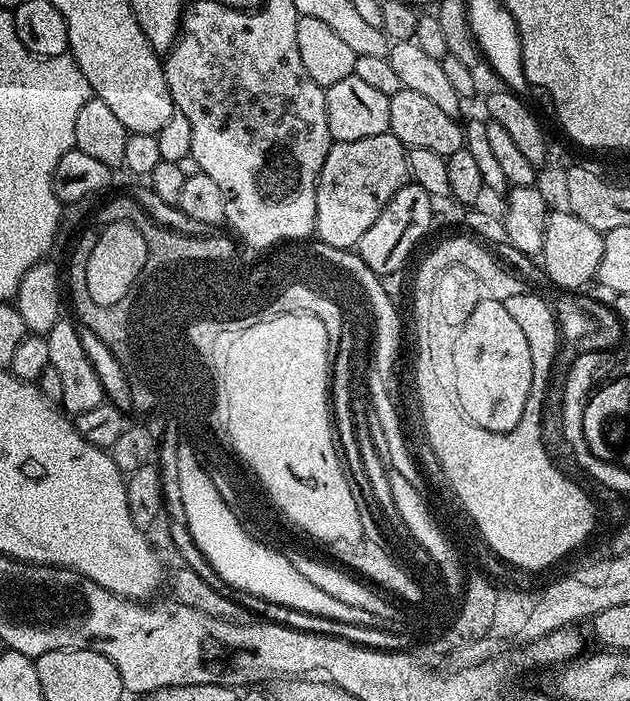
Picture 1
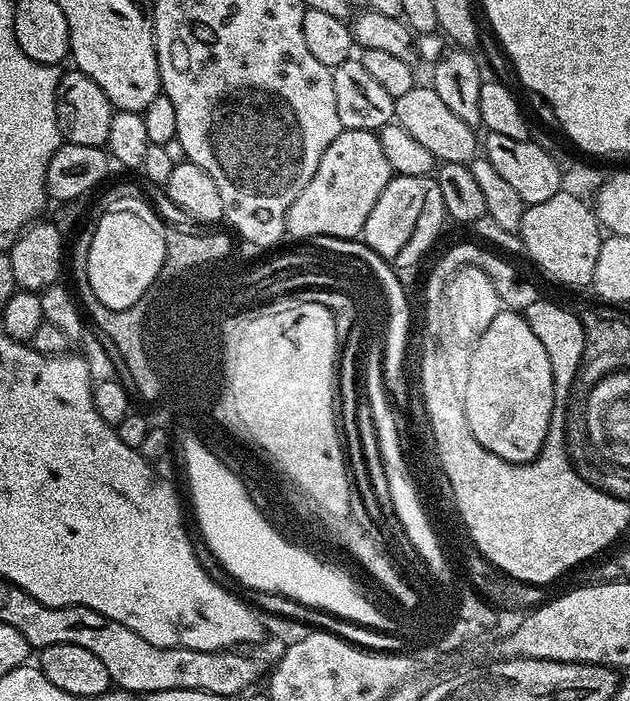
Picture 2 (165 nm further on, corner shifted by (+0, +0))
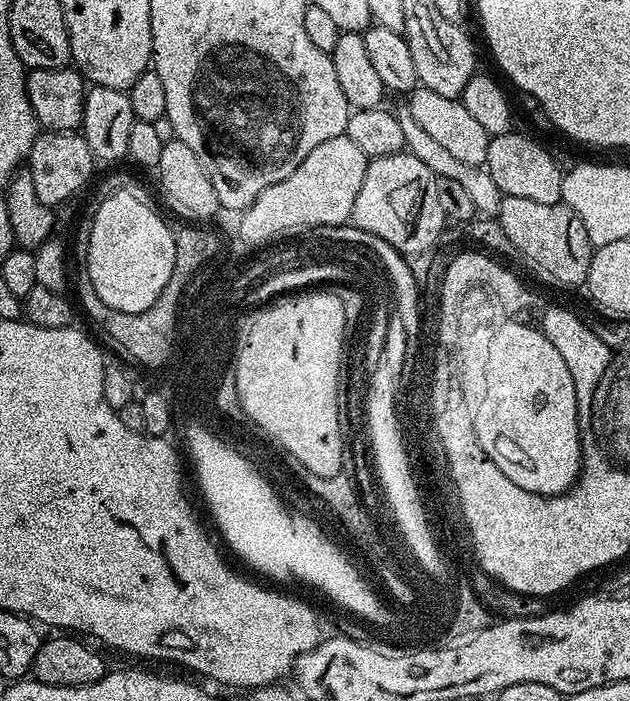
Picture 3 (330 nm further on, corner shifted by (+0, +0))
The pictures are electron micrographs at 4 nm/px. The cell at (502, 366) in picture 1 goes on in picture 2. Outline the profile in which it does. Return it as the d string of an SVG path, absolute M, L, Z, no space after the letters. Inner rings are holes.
M506 310L488 329L484 344L472 359L465 416L474 438L506 462L529 464L546 442L557 402L550 358L546 358L542 342L519 311Z

